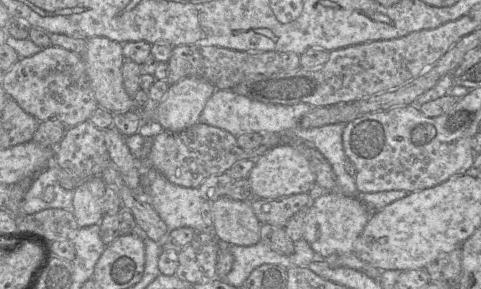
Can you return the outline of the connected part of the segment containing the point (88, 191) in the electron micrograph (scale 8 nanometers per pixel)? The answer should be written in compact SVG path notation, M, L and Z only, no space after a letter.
M100 176L83 181L73 191L72 212L80 227L99 224L103 218L101 198L107 188Z

